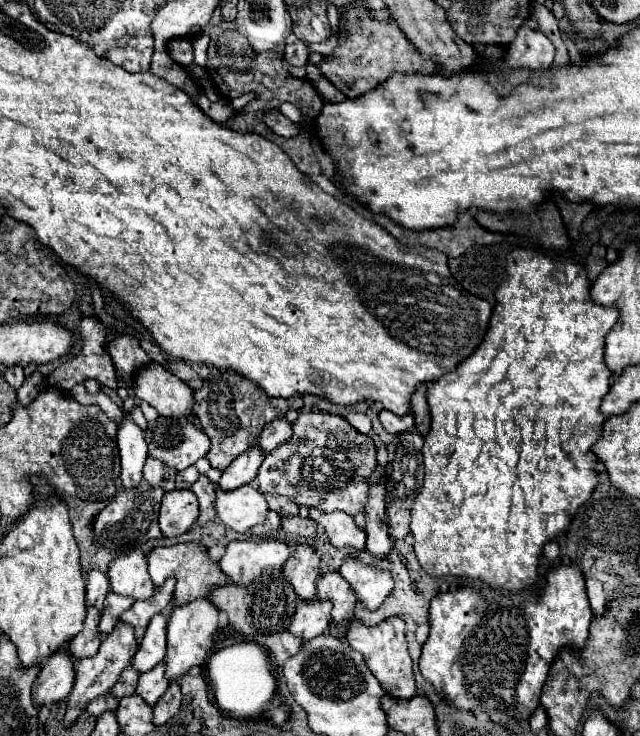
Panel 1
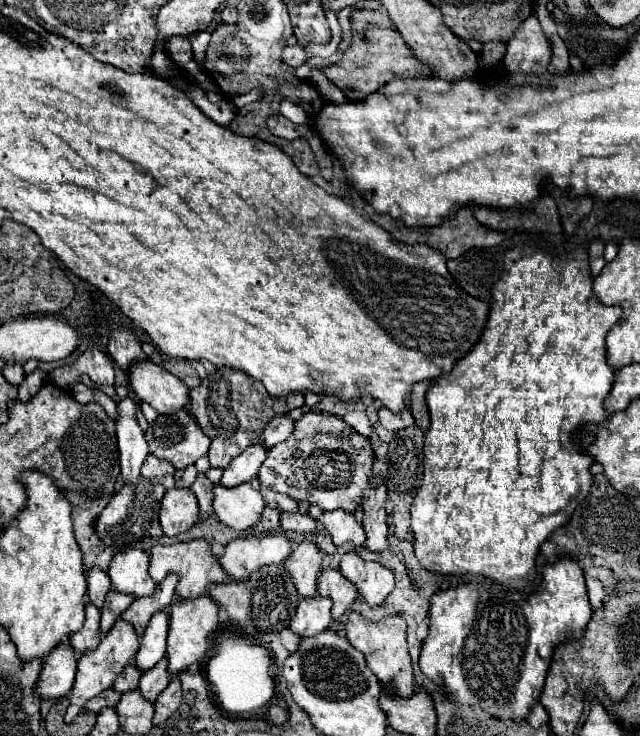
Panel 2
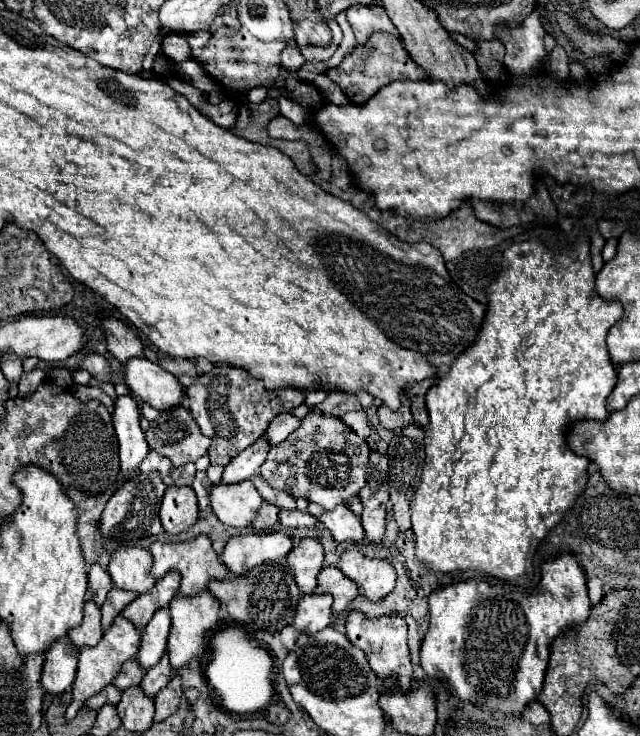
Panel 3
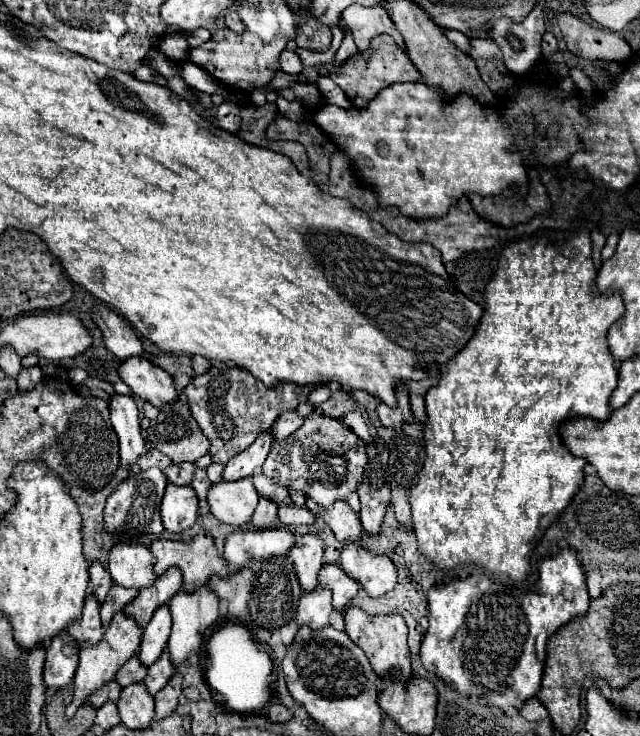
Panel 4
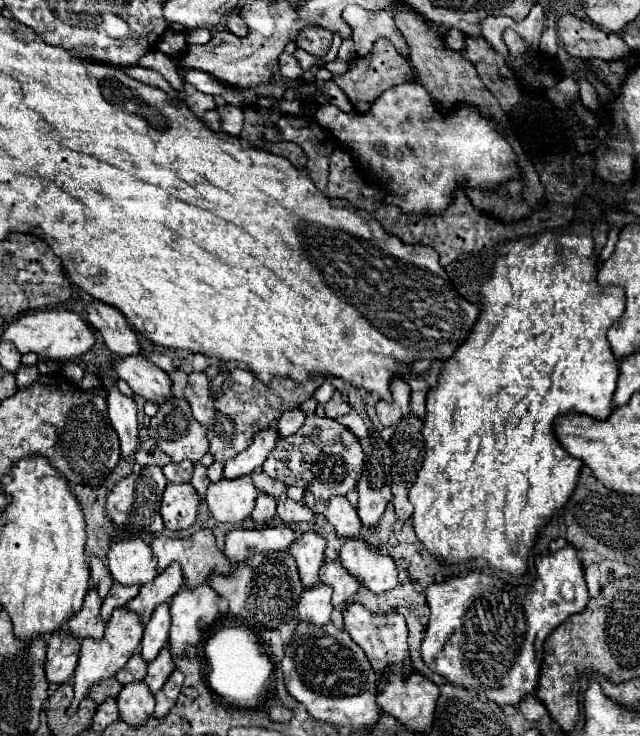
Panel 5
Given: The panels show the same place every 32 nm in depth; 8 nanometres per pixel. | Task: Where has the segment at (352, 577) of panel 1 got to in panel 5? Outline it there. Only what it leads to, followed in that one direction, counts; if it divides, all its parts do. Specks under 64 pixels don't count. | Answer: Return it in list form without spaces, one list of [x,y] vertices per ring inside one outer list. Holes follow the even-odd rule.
[[[346,540],[340,550],[340,562],[372,594],[382,594],[398,584],[394,560],[386,552],[372,550],[362,540]]]

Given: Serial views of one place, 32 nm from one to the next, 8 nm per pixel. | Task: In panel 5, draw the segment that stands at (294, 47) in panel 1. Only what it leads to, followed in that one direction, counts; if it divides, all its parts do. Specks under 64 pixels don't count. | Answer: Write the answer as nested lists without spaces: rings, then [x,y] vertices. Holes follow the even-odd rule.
[[[288,52],[280,54],[280,74],[286,78],[300,78],[302,76],[302,66],[294,54],[288,54]]]

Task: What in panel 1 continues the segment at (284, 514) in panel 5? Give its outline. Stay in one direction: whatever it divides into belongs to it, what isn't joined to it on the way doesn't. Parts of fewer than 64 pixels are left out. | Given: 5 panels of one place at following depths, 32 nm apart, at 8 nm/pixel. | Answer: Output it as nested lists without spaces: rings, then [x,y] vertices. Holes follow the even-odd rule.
[[[282,516],[282,532],[286,536],[298,536],[298,538],[314,538],[316,536],[316,524],[310,518],[300,516]]]

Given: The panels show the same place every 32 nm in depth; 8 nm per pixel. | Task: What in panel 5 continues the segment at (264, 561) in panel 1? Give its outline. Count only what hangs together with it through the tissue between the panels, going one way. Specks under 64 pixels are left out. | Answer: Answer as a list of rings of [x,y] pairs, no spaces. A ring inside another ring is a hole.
[[[288,526],[276,528],[258,528],[258,530],[244,530],[236,528],[226,536],[224,554],[230,562],[244,564],[252,554],[270,554],[270,552],[284,552],[296,540],[294,532]]]

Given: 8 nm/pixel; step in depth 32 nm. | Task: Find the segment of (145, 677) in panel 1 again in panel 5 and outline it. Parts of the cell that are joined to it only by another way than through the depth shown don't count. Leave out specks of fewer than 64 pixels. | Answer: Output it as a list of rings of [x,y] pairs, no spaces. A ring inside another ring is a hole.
[[[164,646],[162,652],[158,654],[158,658],[148,664],[148,674],[146,674],[146,678],[144,678],[144,682],[148,684],[148,688],[150,688],[152,694],[156,694],[156,692],[164,686],[164,682],[170,678],[170,674],[174,672],[174,668],[176,668],[176,666],[174,666],[174,662],[172,662],[170,648]]]

